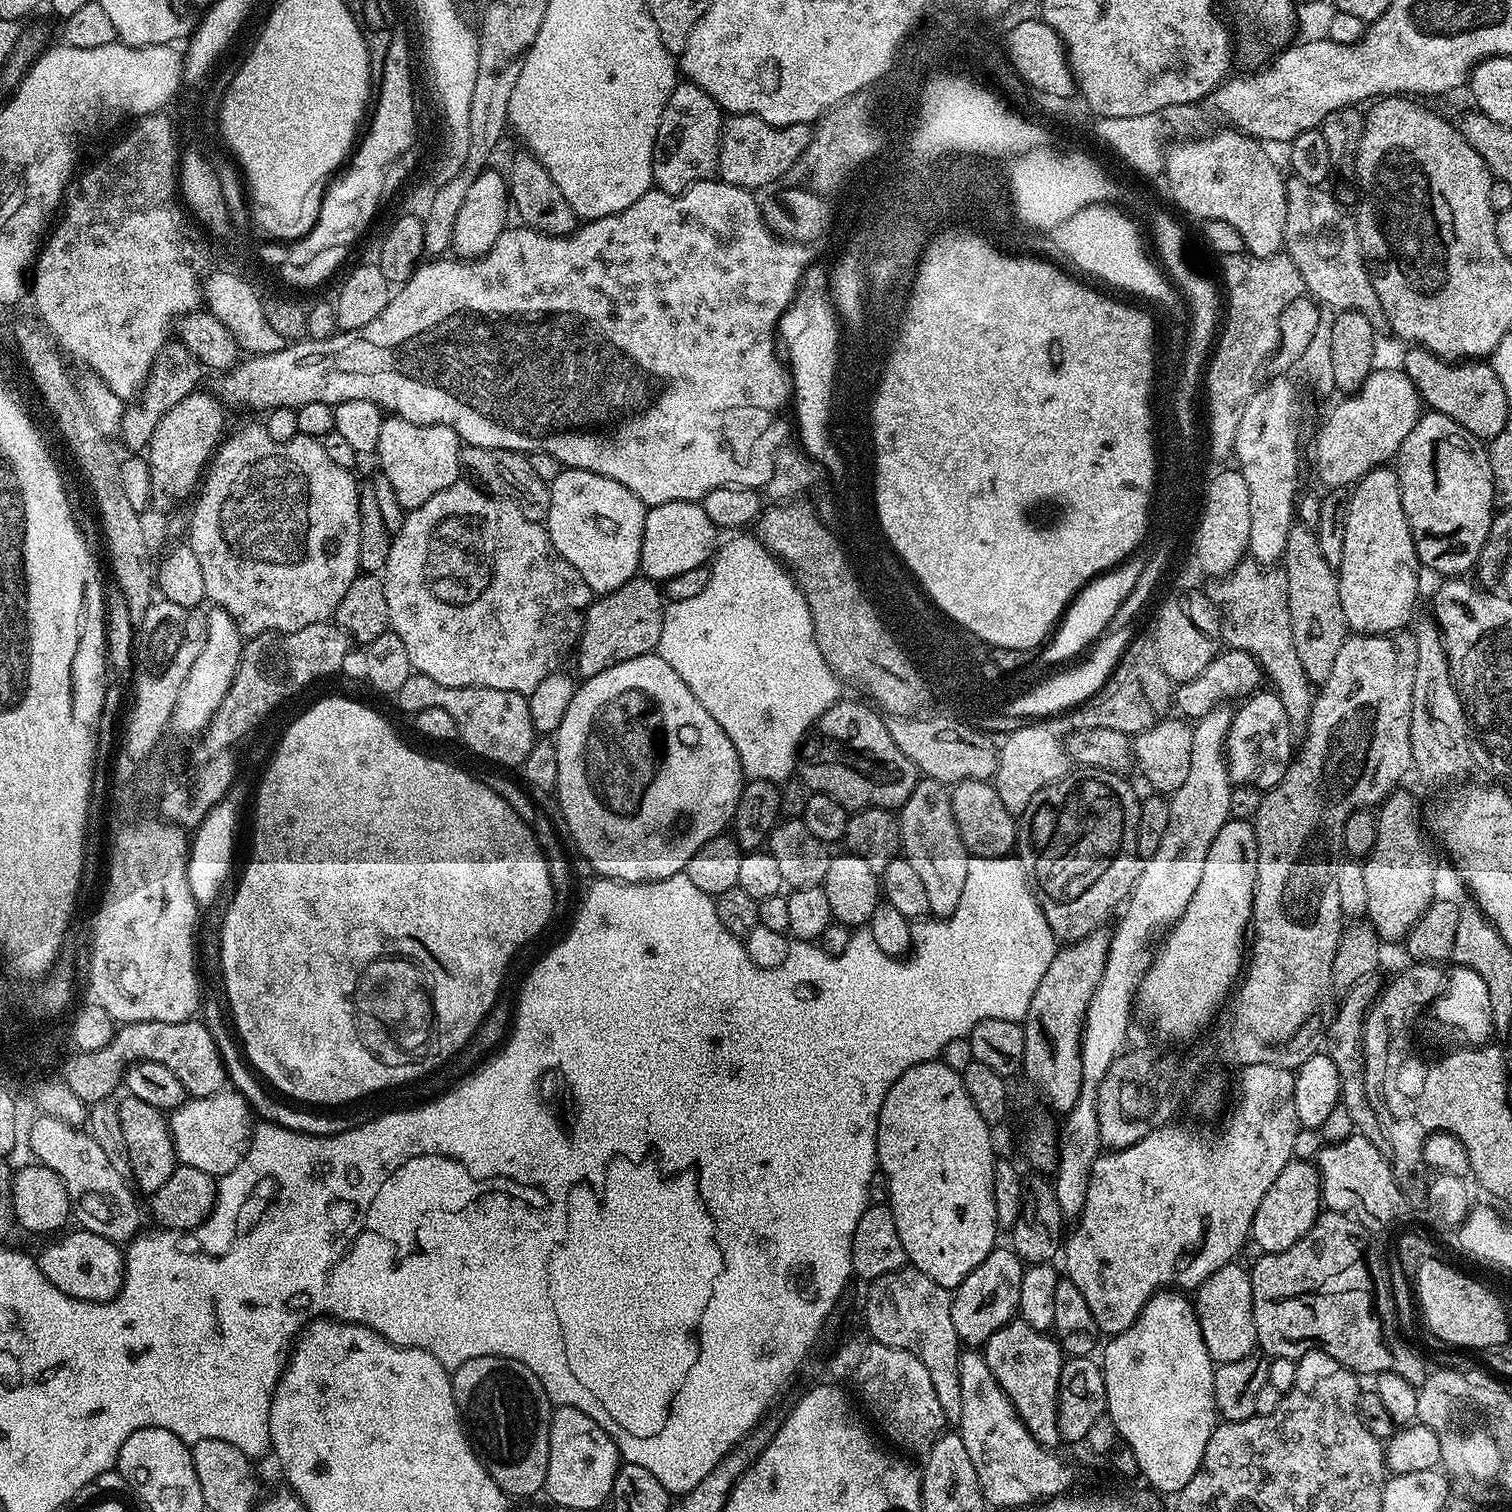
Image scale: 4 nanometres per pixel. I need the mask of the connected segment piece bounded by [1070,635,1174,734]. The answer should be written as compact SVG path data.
M1151 635L1136 636L1127 641L1120 660L1108 676L1104 685L1084 703L1073 707L1070 712L1072 716L1072 728L1076 730L1122 730L1129 734L1145 732L1146 729L1155 726L1159 720L1169 715L1168 707L1171 709L1174 704L1174 682L1162 670L1162 662L1158 662L1158 650L1155 639Z

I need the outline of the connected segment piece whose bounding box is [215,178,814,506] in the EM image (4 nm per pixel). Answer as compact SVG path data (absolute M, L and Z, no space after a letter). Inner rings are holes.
M709 178L699 180L697 184L690 185L689 188L684 189L679 194L659 190L642 194L642 198L638 202L634 202L634 206L630 206L618 214L589 220L583 226L577 227L571 236L547 236L541 232L535 232L534 229L527 226L509 227L500 235L498 242L494 242L492 249L478 260L432 258L428 260L430 261L429 264L427 262L421 263L417 267L416 273L389 295L386 310L382 310L382 314L378 314L378 318L374 318L374 322L366 322L366 326L362 326L358 330L337 331L336 336L328 336L325 340L305 338L299 342L289 343L282 351L274 354L266 354L265 356L249 355L245 364L243 362L237 363L235 367L221 375L224 377L216 384L217 393L215 392L215 395L220 403L229 409L264 408L263 410L271 410L274 408L291 408L297 410L308 403L328 403L335 406L351 400L369 400L379 404L385 413L401 416L403 420L409 420L415 424L445 424L459 434L465 445L474 448L505 448L525 454L545 452L553 455L564 468L581 468L582 470L590 470L594 474L602 474L606 478L614 478L614 482L622 482L622 486L626 486L626 490L634 493L646 506L661 504L662 502L682 502L683 500L700 502L703 501L706 494L710 494L710 490L718 490L719 488L763 489L770 482L771 476L775 472L775 456L779 448L783 446L781 441L790 434L788 422L790 426L790 397L793 395L793 388L785 361L780 356L781 361L776 357L776 350L778 354L777 328L780 316L790 307L804 271L813 263L814 257L812 257L812 252L808 249L811 247L807 243L793 242L791 239L788 239L789 241L779 240L768 229L768 224L764 221L763 214L760 213L760 204L752 196L755 195L747 188L726 184L719 178Z

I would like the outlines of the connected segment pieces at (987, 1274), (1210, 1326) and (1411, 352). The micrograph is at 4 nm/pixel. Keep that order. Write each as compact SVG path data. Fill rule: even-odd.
M997 1246L974 1271L951 1293L954 1330L957 1338L968 1346L983 1346L994 1334L1017 1315L1020 1306L1020 1283L1025 1261L1011 1247Z
M1233 1262L1214 1270L1194 1292L1194 1311L1198 1318L1198 1326L1202 1330L1202 1338L1206 1342L1206 1350L1217 1365L1226 1362L1238 1362L1238 1358L1246 1358L1257 1351L1256 1327L1254 1326L1254 1302L1252 1301L1252 1277L1247 1271Z
M1412 346L1407 349L1402 370L1414 382L1421 401L1431 411L1446 414L1446 418L1467 430L1469 436L1480 442L1490 442L1502 434L1510 418L1510 401L1491 363L1449 362L1433 354L1429 348Z

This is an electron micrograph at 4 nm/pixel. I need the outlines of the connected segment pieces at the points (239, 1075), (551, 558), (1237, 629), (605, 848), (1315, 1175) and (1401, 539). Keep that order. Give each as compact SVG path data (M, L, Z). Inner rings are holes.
M218 899L205 911L205 918L200 922L200 933L198 944L200 953L198 956L198 968L203 978L202 982L202 1020L211 1032L215 1044L219 1048L220 1056L223 1058L224 1067L229 1074L229 1083L233 1089L240 1093L247 1101L253 1113L267 1123L280 1125L295 1132L309 1133L311 1136L336 1136L349 1128L349 1121L336 1116L316 1114L306 1108L293 1106L292 1108L276 1099L273 1093L268 1094L269 1089L257 1078L257 1075L245 1062L239 1041L235 1035L235 1027L229 1016L228 996L224 992L223 972L221 970L221 928L224 925L224 916L227 912L227 903ZM301 1108L302 1110L298 1109ZM312 1112L312 1113L310 1113ZM260 1115L260 1116L259 1116Z
M457 482L446 490L434 494L422 506L411 509L405 515L402 528L392 537L390 558L386 558L386 566L382 573L384 589L386 590L386 606L390 609L388 619L391 631L402 638L406 650L410 653L413 673L434 678L434 682L442 682L442 686L478 686L479 688L493 688L494 690L514 690L525 694L534 690L542 678L561 667L564 659L569 659L570 653L577 647L580 631L584 625L584 613L594 599L594 593L586 586L582 574L556 553L543 523L526 518L522 510L509 500L501 500L487 491L481 490L475 483L464 484Z
M1245 558L1235 570L1213 581L1206 588L1206 594L1221 615L1221 639L1225 645L1256 657L1263 673L1273 679L1272 686L1286 709L1293 737L1306 736L1315 697L1294 646L1288 580L1283 567L1258 564L1254 559Z
M658 654L630 658L626 662L618 662L602 674L587 677L577 687L574 698L570 698L570 707L566 710L566 718L562 718L562 726L554 733L556 749L558 750L558 782L556 783L555 799L560 799L560 812L568 823L568 832L574 843L580 847L582 855L588 859L588 864L601 877L609 880L623 880L626 884L647 884L650 880L665 880L671 876L681 875L687 869L690 858L698 854L706 842L725 831L724 828L736 819L736 807L746 783L744 766L738 758L738 750L728 737L726 730L694 698L690 686L682 682L682 678Z
M1292 1159L1278 1174L1274 1186L1266 1190L1258 1210L1254 1214L1254 1222L1250 1233L1251 1239L1256 1240L1261 1253L1281 1252L1294 1242L1298 1242L1316 1225L1316 1220L1322 1211L1322 1185L1320 1169L1315 1163Z
M1391 467L1374 468L1356 481L1348 497L1344 525L1346 550L1338 575L1347 627L1353 633L1366 636L1401 631L1413 619L1416 595L1420 592L1416 575L1422 572L1422 565L1416 557L1412 531L1402 510L1400 483Z

